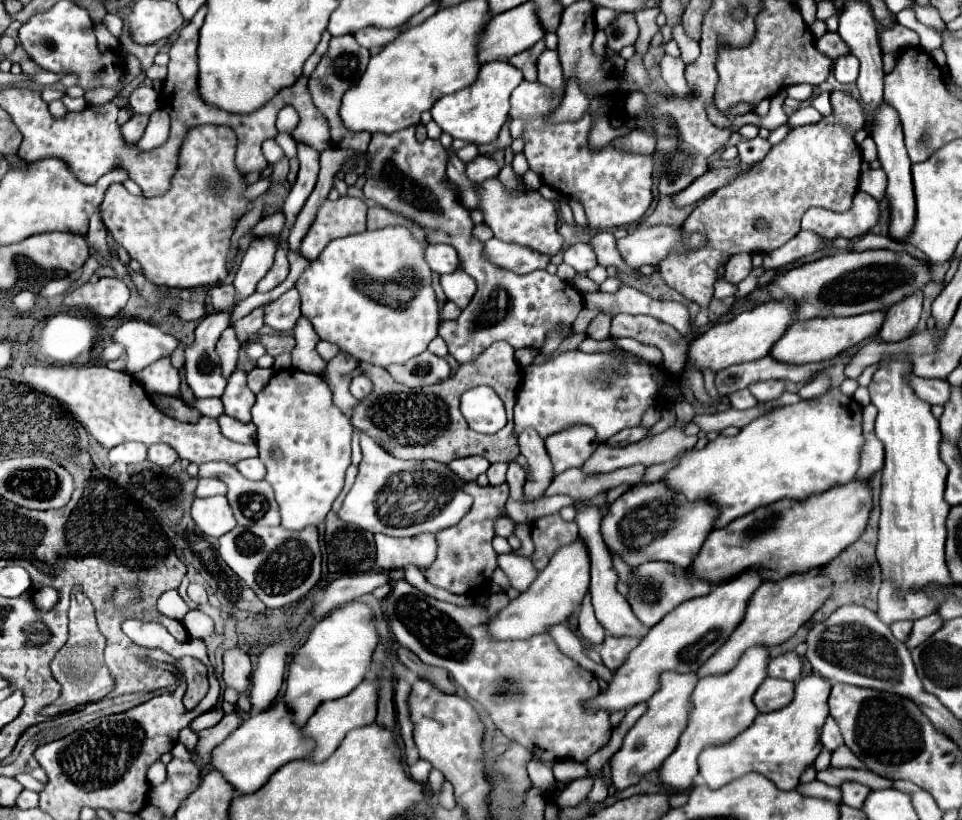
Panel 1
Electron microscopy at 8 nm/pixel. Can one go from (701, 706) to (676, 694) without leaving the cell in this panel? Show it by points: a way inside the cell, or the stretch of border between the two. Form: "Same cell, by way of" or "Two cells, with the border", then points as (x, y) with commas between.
Two cells, with the border (658, 770), (664, 763), (664, 760), (676, 749), (692, 709), (692, 692), (699, 681)

